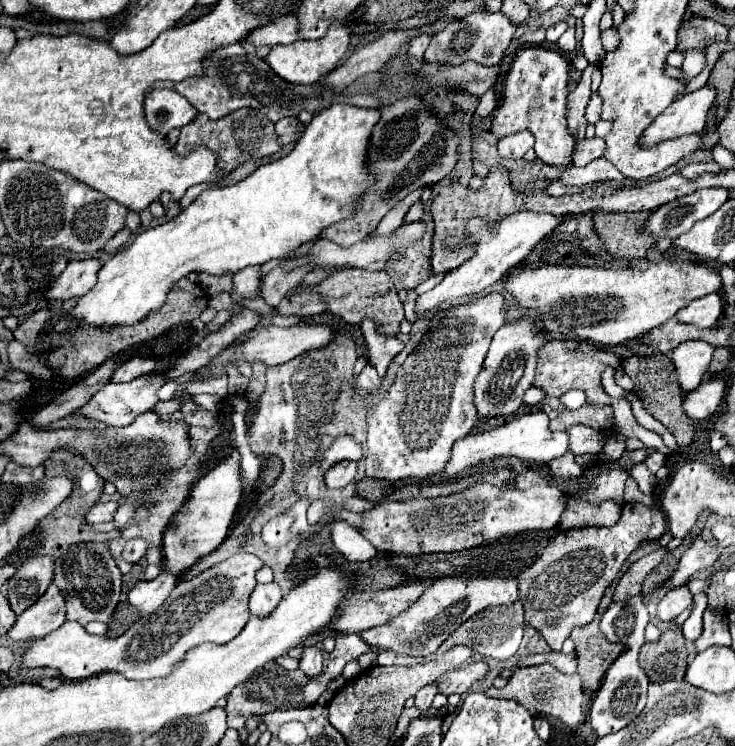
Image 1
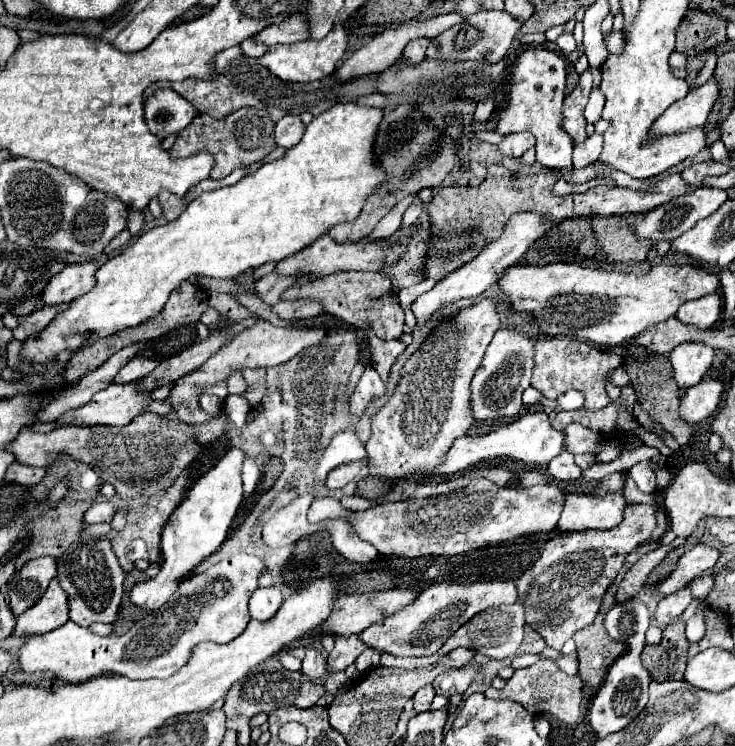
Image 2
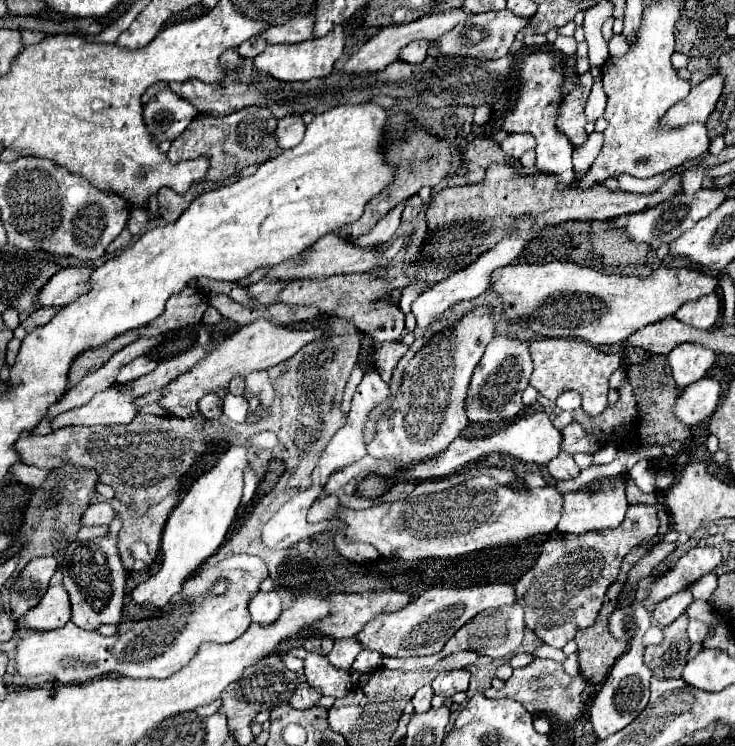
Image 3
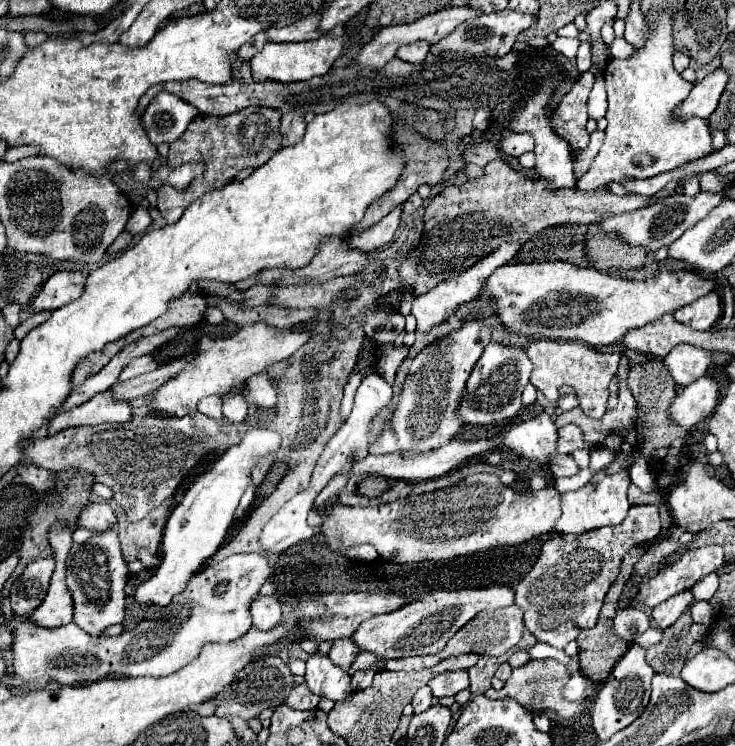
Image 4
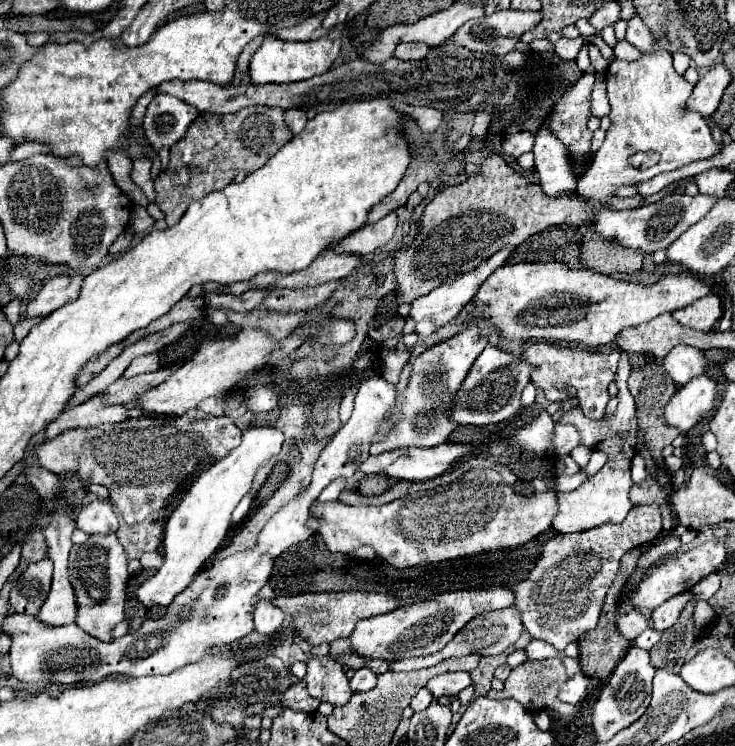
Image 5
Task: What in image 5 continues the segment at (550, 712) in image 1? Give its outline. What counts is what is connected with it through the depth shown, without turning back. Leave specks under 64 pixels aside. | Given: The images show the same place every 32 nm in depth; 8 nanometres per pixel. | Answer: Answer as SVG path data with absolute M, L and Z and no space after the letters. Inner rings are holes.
M546 658L546 660L528 660L520 666L516 666L506 684L504 684L504 690L496 692L496 690L490 690L488 692L488 698L514 698L518 700L524 708L528 710L538 710L538 708L550 708L550 710L556 710L558 714L562 716L570 716L570 714L576 714L578 712L578 706L574 704L564 704L560 698L558 698L558 692L562 688L562 684L568 680L566 676L566 668L564 664L558 660L558 658Z

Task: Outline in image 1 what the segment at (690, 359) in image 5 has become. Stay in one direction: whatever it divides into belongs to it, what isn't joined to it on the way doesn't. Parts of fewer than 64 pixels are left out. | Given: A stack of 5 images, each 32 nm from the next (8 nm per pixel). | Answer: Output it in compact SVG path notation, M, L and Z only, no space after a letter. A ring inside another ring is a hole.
M688 340L682 342L672 352L672 362L678 372L678 382L684 392L692 392L700 386L702 376L710 364L710 354L714 346L704 340Z

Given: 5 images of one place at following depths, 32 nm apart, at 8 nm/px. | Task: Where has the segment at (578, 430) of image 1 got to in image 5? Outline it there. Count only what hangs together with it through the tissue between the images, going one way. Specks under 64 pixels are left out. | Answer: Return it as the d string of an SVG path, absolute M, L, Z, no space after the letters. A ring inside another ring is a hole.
M556 424L554 448L558 454L570 454L576 446L580 446L580 432L572 424Z

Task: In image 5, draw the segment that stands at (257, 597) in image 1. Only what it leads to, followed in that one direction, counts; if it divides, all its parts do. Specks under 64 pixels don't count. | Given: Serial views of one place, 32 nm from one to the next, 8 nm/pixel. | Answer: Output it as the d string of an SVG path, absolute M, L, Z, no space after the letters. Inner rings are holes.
M260 598L254 608L254 626L262 634L272 634L276 630L286 628L286 614L272 600Z

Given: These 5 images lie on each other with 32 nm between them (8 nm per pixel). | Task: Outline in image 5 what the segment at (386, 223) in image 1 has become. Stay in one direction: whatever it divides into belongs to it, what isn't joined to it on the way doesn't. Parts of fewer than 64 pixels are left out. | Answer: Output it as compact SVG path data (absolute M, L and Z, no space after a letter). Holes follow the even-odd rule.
M398 210L390 212L388 216L384 216L376 224L368 224L364 228L356 230L354 234L346 236L344 240L340 240L336 250L368 256L368 254L386 246L392 240L392 236L396 232L396 226L398 226Z

